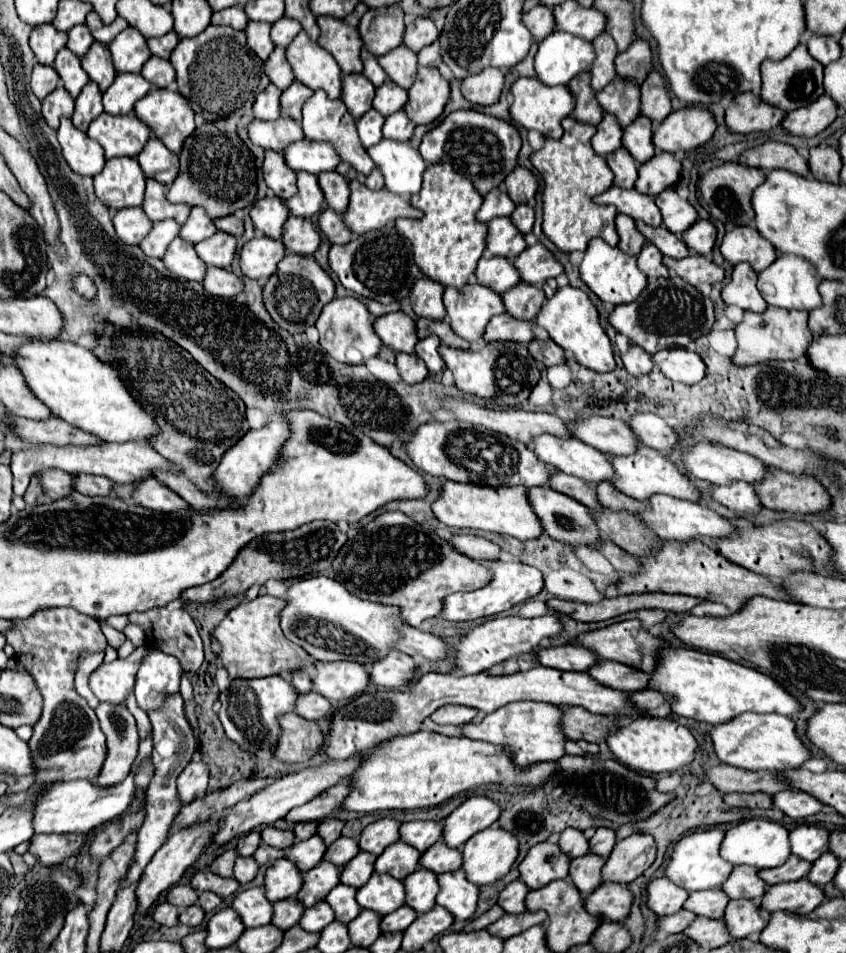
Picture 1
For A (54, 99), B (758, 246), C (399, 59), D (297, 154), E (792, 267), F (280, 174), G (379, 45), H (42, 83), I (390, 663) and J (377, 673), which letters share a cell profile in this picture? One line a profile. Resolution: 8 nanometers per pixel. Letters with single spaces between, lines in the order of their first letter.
A
B
C
D
E
F
G
H
I J

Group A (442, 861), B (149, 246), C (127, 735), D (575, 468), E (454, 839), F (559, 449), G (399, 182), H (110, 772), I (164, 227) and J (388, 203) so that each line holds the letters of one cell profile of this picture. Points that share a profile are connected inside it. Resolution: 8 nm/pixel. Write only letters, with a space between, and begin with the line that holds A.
A
B I
C H
D F
E
G
J

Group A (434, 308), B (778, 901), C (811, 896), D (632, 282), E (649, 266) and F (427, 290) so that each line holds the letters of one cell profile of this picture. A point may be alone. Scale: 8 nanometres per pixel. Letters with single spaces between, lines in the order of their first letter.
A F
B C
D
E

